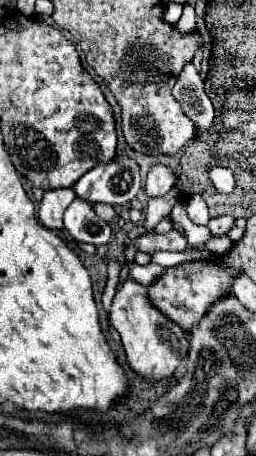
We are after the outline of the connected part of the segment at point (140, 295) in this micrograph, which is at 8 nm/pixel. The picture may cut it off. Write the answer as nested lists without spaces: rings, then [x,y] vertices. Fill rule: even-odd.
[[[126,280],[122,288],[118,288],[110,322],[118,330],[120,338],[124,340],[124,350],[128,358],[128,366],[144,380],[148,382],[160,382],[166,378],[172,378],[180,366],[180,362],[188,354],[188,340],[182,328],[174,322],[170,322],[164,314],[160,314],[148,300],[146,286],[140,286],[132,280]]]

